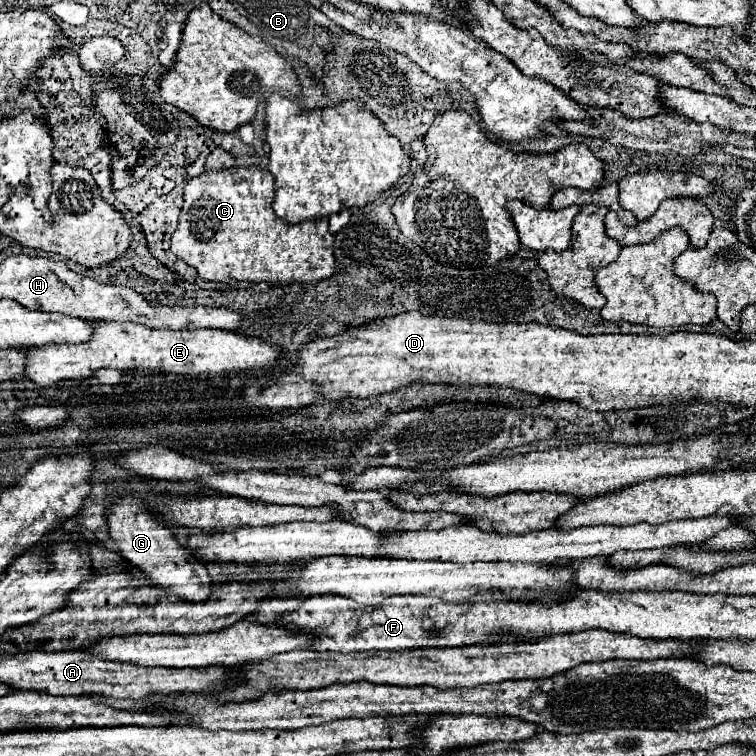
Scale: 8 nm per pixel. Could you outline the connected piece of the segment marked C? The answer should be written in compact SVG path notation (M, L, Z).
M233 167L227 171L207 171L199 177L193 177L183 187L183 209L179 217L177 231L171 239L171 251L197 269L201 279L219 281L219 283L315 283L329 279L333 275L335 259L333 259L333 235L327 229L327 219L303 221L297 225L287 225L273 213L273 197L275 197L275 179L267 169L259 167Z

